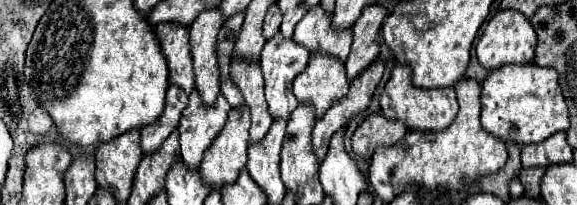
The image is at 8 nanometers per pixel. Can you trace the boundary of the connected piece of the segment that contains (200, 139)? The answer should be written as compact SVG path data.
M193 89L193 93L189 95L189 105L183 109L183 113L181 113L181 121L179 121L179 135L181 135L181 159L189 165L189 167L199 167L199 163L201 163L201 159L203 159L203 153L205 153L205 149L213 143L213 139L217 137L217 133L221 131L221 127L225 125L225 121L227 121L227 111L231 109L231 105L227 105L227 99L219 93L219 101L215 101L215 105L211 105L211 109L203 109L203 105L199 105L199 93L195 93L195 89Z

